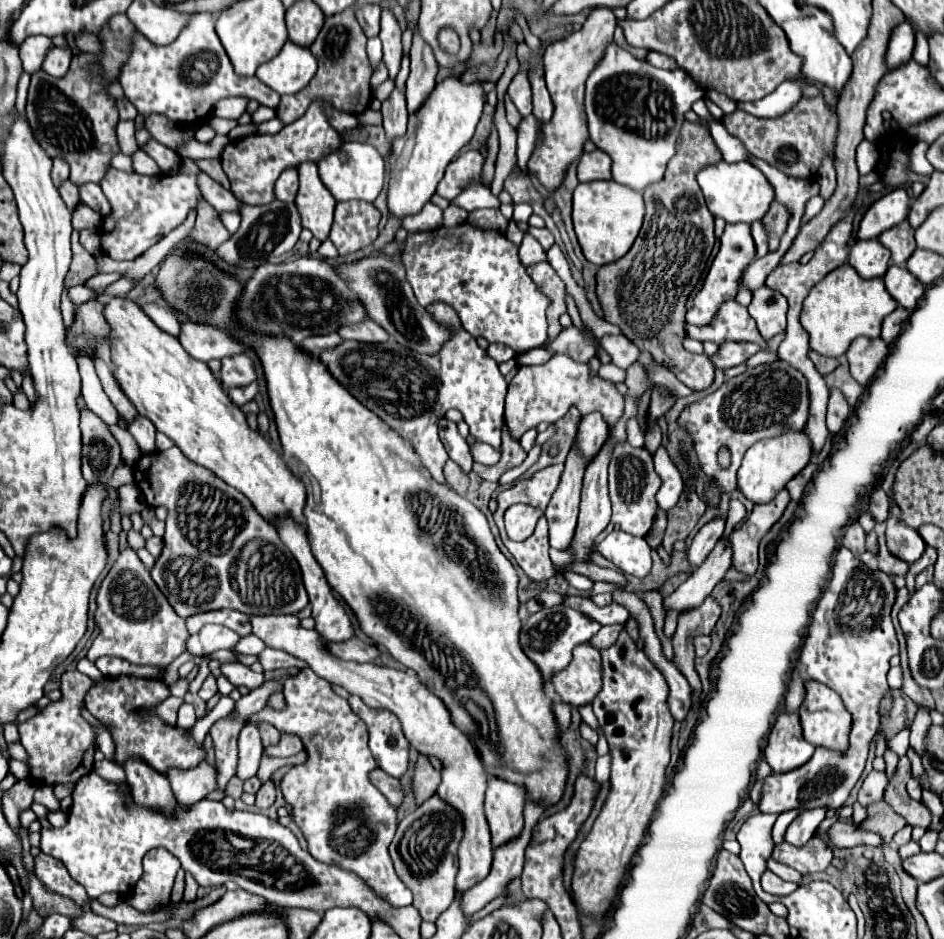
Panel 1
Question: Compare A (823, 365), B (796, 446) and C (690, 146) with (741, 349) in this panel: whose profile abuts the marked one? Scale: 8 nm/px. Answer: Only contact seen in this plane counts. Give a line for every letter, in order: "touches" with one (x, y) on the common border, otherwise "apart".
A: apart
B: apart
C: touches (712, 363)

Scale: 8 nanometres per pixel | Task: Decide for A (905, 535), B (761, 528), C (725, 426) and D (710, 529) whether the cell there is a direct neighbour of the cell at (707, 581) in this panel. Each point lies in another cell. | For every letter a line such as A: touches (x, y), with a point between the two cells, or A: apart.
A: apart
B: touches (731, 550)
C: apart
D: touches (708, 554)

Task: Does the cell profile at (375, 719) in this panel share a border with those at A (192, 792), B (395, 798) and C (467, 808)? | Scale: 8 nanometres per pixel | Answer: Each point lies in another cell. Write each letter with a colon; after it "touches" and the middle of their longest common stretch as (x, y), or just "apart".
A: apart
B: touches (387, 773)
C: touches (386, 709)

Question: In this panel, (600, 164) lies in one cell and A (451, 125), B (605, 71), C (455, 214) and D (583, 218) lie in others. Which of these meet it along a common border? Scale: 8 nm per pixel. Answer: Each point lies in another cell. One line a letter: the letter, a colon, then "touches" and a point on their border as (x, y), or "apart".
A: apart
B: touches (610, 160)
C: apart
D: touches (595, 179)

